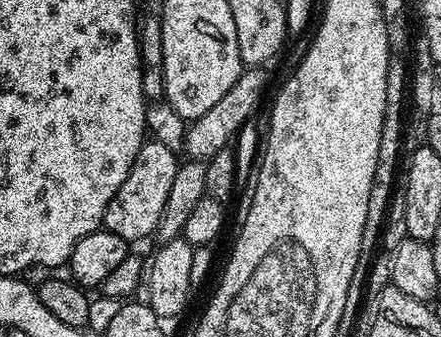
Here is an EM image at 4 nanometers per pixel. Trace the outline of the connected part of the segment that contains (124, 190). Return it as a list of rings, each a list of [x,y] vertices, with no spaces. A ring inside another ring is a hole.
[[[154,139],[144,140],[141,151],[137,151],[137,159],[133,159],[129,179],[121,183],[117,195],[113,195],[105,211],[102,228],[113,235],[121,235],[121,239],[129,243],[143,241],[150,233],[152,236],[159,228],[161,211],[165,211],[165,203],[169,200],[169,191],[180,164],[177,153],[165,147],[164,143]]]

